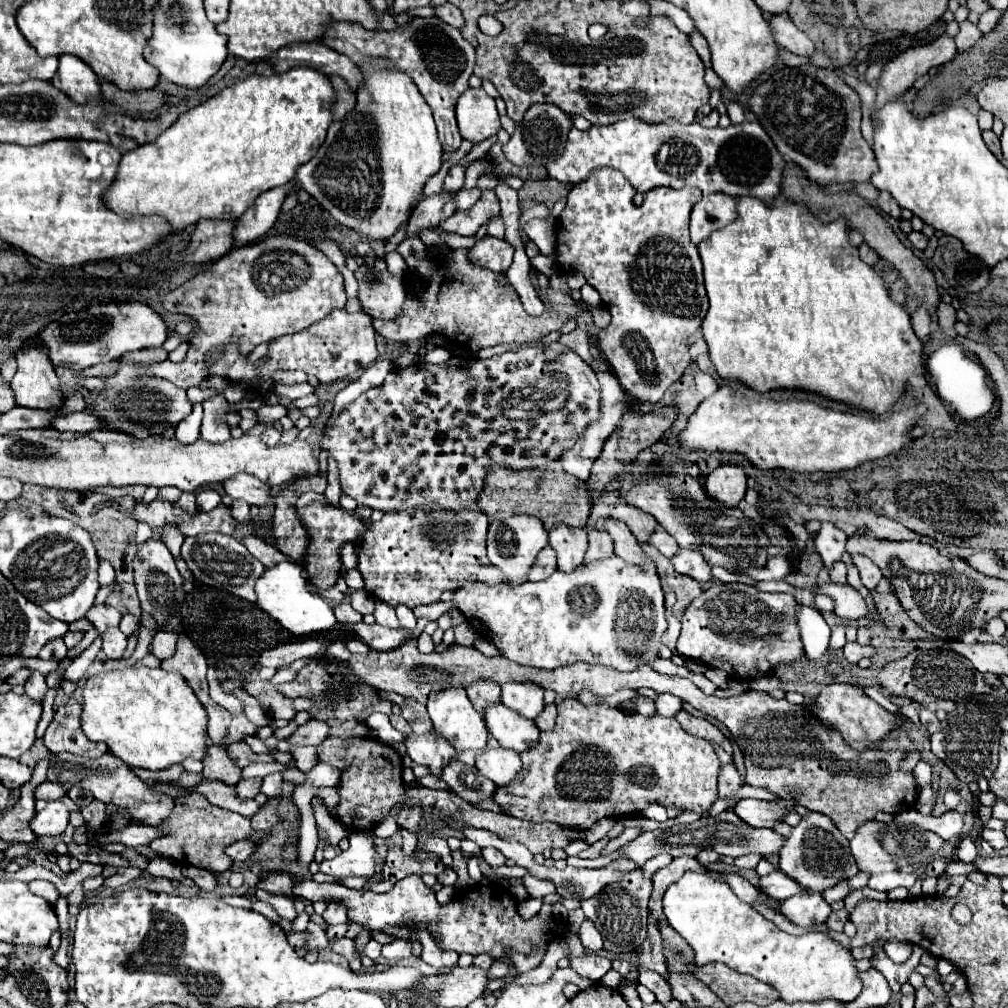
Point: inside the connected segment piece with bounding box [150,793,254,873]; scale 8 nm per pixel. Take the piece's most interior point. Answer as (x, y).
(198, 833)

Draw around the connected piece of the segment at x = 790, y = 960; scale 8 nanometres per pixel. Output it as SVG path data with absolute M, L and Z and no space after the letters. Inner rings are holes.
M686 871L668 887L662 903L668 923L690 943L698 965L720 961L738 973L752 975L772 985L786 1003L822 999L852 1001L862 991L862 981L856 977L850 949L824 933L796 937L780 931L754 907L742 903L724 881L708 877L708 873Z

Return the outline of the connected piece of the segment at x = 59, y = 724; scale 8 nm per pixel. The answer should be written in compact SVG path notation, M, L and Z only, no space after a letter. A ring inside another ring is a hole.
M72 697L66 699L54 713L52 723L48 725L46 733L44 733L44 745L52 751L52 753L74 753L74 755L82 755L88 759L96 759L102 757L104 753L108 753L106 745L102 743L94 743L90 741L80 727L80 713L82 713L82 705L78 701L74 701Z

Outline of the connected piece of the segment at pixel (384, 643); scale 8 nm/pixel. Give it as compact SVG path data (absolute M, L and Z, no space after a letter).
M420 618L420 622L417 624L416 631L410 633L410 631L396 631L396 629L388 629L388 627L382 627L382 625L366 625L366 623L358 623L356 625L356 635L370 647L370 649L376 649L376 651L392 651L396 647L400 647L406 639L416 639L420 633L424 631L424 628L428 624L426 618Z

